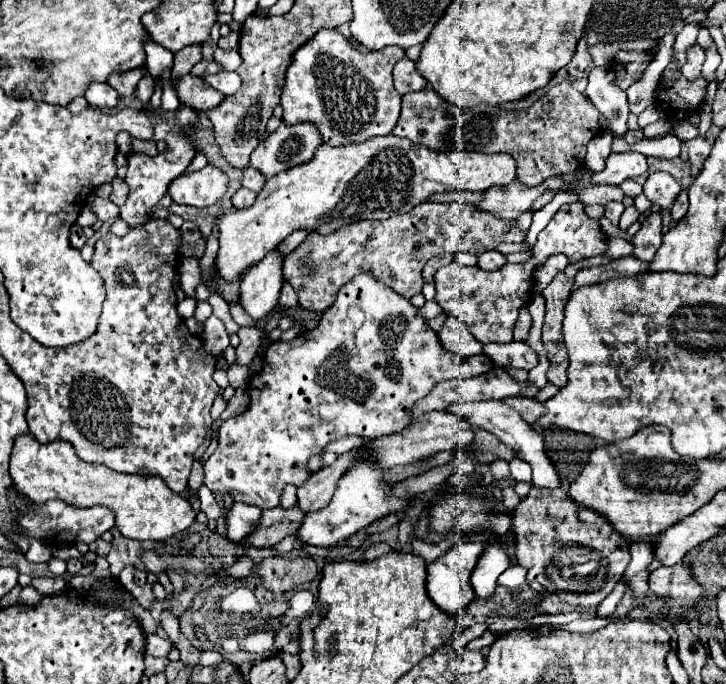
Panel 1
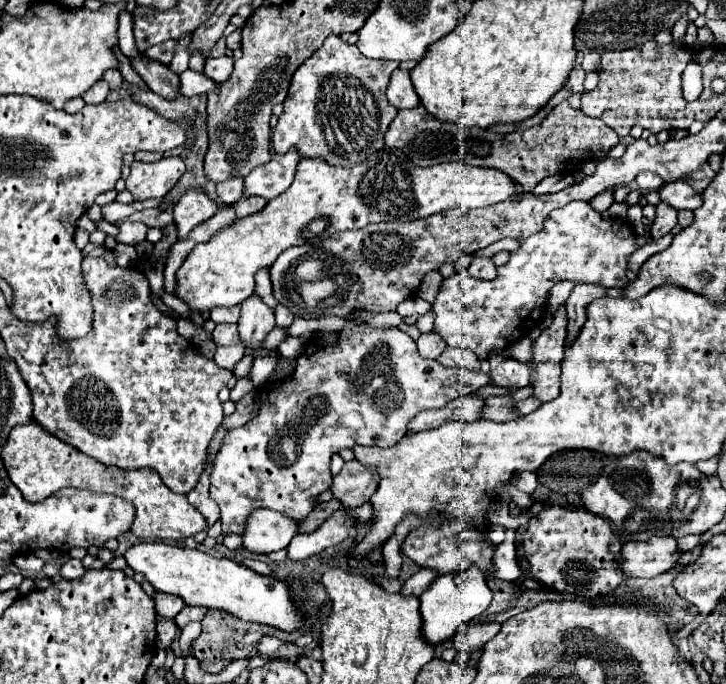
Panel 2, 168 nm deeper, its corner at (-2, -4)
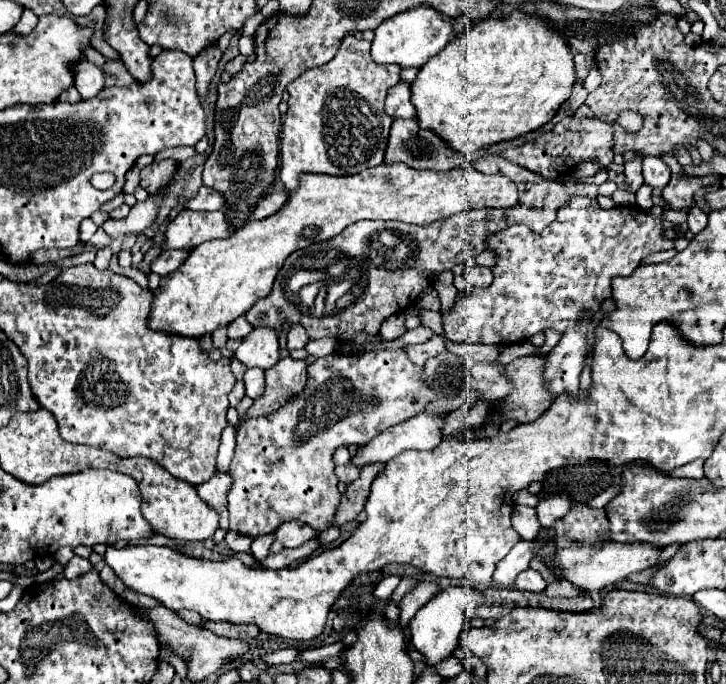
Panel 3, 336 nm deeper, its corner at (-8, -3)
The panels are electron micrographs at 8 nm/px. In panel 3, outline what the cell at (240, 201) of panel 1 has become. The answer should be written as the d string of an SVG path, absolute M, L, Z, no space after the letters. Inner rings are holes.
M272 192L268 196L264 196L256 208L254 208L254 218L268 218L274 212L278 212L282 208L282 204L286 202L286 192Z

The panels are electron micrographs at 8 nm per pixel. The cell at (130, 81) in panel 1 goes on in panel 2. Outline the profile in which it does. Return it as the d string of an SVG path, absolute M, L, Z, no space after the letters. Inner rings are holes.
M108 69L108 71L104 71L102 79L108 81L108 85L110 85L112 89L122 89L122 87L124 87L124 79L122 79L122 75L120 75L118 69Z

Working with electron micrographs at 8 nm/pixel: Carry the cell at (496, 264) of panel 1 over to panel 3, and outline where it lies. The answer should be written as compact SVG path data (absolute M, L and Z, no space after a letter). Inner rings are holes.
M472 266L466 270L466 280L470 282L470 286L488 286L494 280L494 274L490 268L484 266Z

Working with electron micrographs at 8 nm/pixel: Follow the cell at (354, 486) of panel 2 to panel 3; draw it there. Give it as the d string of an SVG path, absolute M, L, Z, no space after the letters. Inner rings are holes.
M354 464L336 466L336 476L340 478L340 482L344 482L344 484L352 484L354 480L360 478L360 468L354 466Z

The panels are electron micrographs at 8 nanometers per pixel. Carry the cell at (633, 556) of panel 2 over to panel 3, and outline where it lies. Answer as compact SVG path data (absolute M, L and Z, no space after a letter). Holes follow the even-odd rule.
M608 542L600 548L572 546L572 548L568 548L568 550L564 550L556 556L556 564L560 566L564 578L582 586L590 594L594 607L600 607L603 600L600 590L604 586L608 586L612 582L618 582L618 580L624 580L630 574L638 574L646 568L658 568L660 566L660 554L662 554L662 546L654 546L654 544L648 544L648 542L634 542L634 544Z

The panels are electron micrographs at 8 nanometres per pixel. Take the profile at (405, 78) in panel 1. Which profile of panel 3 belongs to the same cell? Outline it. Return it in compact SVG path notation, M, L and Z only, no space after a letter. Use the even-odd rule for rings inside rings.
M398 82L392 90L388 90L386 98L386 112L392 118L416 118L416 108L412 104L410 96L410 84L408 82Z

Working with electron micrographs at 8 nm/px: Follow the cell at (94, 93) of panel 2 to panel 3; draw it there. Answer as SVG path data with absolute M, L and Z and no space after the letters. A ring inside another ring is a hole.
M80 62L76 70L76 90L84 100L98 96L104 90L104 72L92 62Z

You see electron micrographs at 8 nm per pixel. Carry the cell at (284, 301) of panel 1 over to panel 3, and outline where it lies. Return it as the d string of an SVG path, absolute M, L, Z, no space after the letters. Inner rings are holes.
M294 324L294 328L292 328L290 334L288 334L288 350L304 348L306 342L308 342L308 334L306 334L306 330L304 330L300 324Z

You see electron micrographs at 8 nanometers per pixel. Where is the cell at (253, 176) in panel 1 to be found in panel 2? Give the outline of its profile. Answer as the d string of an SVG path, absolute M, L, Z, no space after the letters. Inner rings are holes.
M240 177L216 183L216 195L218 195L218 199L222 203L226 203L226 205L232 205L234 201L238 201L242 197L242 187L244 187L242 183L244 181Z

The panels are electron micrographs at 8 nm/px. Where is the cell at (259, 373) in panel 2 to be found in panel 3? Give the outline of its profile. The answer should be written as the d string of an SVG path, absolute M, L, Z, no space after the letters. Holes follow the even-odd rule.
M248 368L246 374L244 374L244 384L246 384L246 396L250 398L258 398L264 394L264 370L260 368Z

